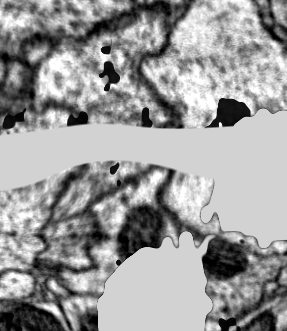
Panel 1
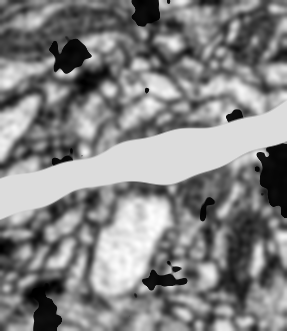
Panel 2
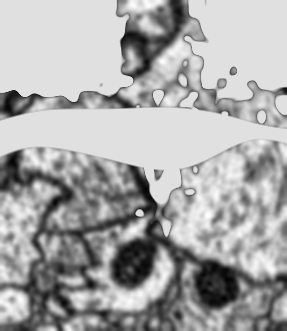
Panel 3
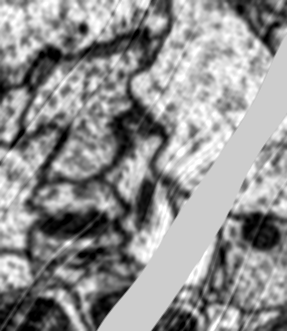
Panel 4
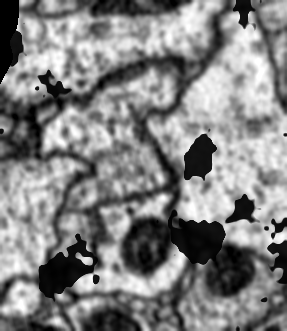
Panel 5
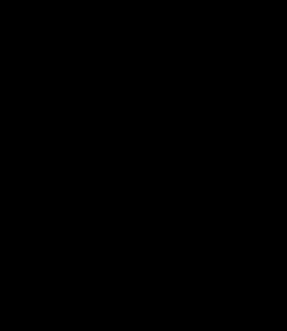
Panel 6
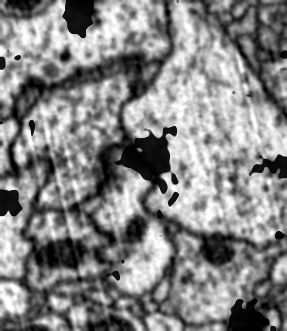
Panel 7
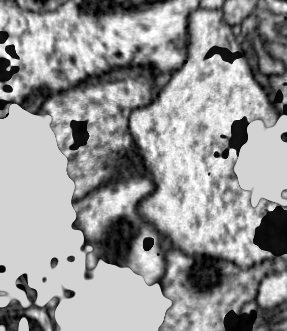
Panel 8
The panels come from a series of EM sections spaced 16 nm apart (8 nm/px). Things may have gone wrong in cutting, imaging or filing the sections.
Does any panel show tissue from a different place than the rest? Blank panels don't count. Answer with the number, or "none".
2

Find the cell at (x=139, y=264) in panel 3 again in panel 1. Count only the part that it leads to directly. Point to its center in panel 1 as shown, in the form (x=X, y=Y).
(x=139, y=237)

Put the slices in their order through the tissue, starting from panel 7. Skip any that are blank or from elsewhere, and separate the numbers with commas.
7, 4, 8, 3, 1, 5

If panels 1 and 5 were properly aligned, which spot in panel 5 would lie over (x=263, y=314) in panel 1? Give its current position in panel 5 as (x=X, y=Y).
(x=269, y=329)

